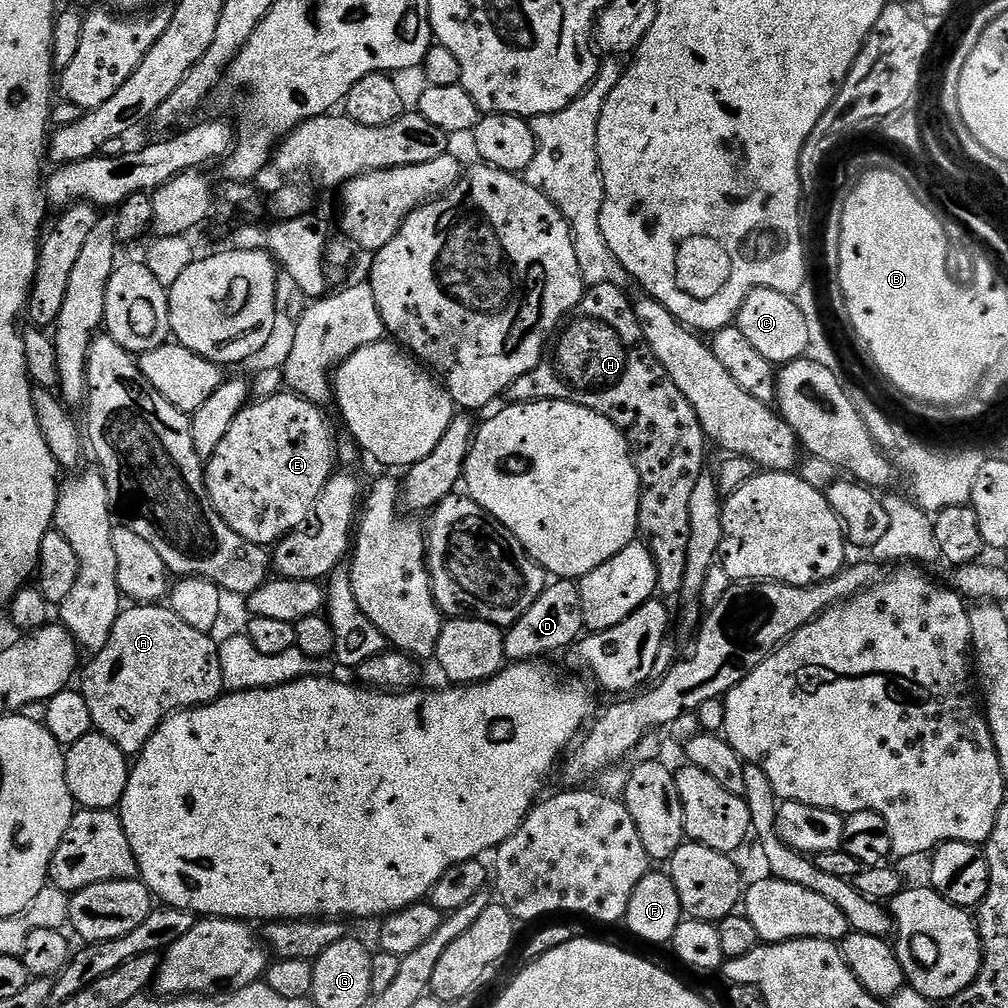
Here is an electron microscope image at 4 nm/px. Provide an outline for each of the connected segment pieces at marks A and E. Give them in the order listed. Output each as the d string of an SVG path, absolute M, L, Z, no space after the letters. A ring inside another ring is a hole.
M167 606L128 607L121 611L118 622L114 622L114 630L110 634L106 646L102 646L102 650L89 659L92 661L89 662L88 669L84 672L82 691L86 698L86 706L90 706L93 729L101 732L106 738L110 738L110 742L114 742L114 746L118 746L118 750L122 750L125 756L132 758L143 752L146 742L152 737L154 730L158 730L158 726L167 716L186 708L198 708L202 704L214 702L225 691L225 687L222 678L222 666L220 665L220 649L217 641L215 639L212 641L213 637L209 633L194 630L194 626L186 626L186 622L182 622L182 618L178 618L178 614L174 614L172 609Z
M283 390L277 393L276 396L249 403L234 418L234 422L230 424L225 438L219 443L213 456L206 461L206 471L204 473L204 481L208 487L210 502L214 506L216 513L226 522L226 526L230 526L230 530L234 530L234 534L246 538L251 544L274 546L283 536L288 536L291 532L296 531L297 528L304 527L304 523L308 520L308 515L312 513L314 502L318 502L318 494L322 494L326 482L334 475L332 460L334 464L338 456L337 449L335 447L332 449L332 424L324 417L324 412L325 409L321 405L312 404L309 400L303 400L300 396Z

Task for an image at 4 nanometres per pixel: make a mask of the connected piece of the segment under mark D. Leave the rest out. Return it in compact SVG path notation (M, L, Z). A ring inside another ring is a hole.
M557 579L544 587L534 606L530 606L530 610L526 610L526 614L522 614L518 622L507 625L504 632L504 659L508 662L519 662L548 658L551 652L560 652L563 648L571 649L581 639L584 631L579 583Z

